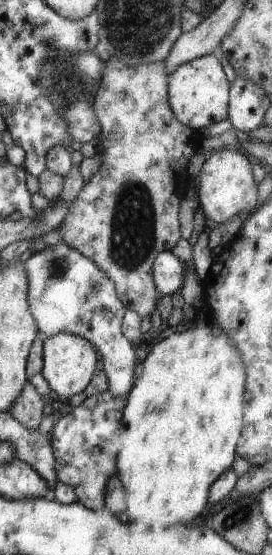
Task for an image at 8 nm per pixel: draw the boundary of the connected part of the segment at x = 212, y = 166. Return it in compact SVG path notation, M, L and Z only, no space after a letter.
M222 148L206 154L196 180L195 191L207 225L228 222L238 212L245 215L256 209L256 185L252 179L252 165L242 153L236 153L236 149Z

